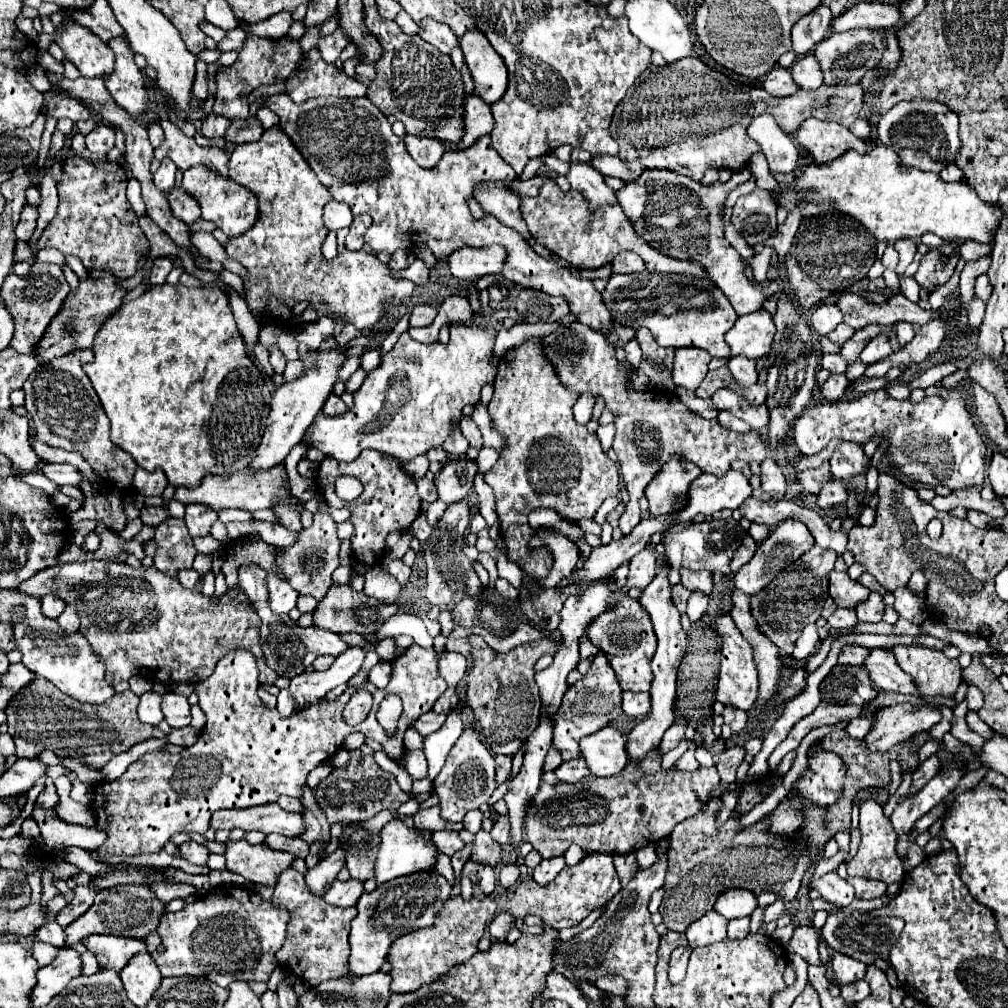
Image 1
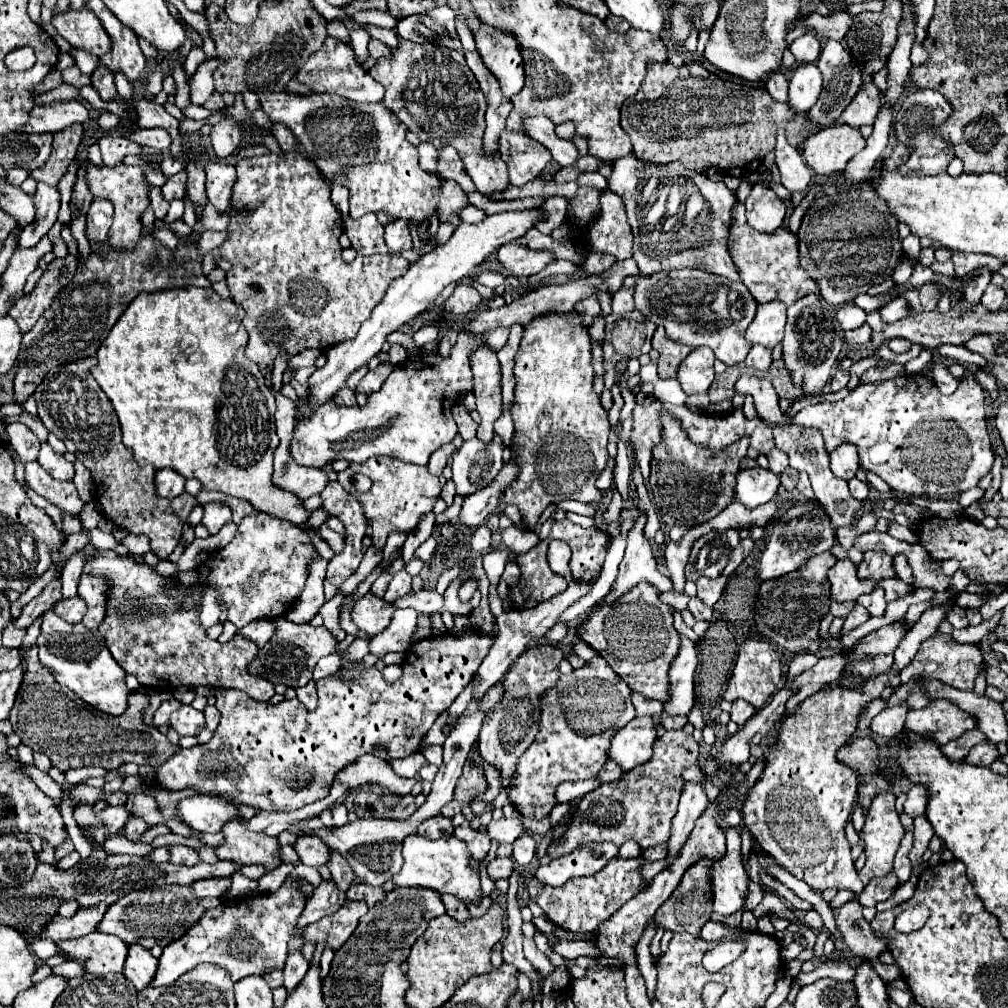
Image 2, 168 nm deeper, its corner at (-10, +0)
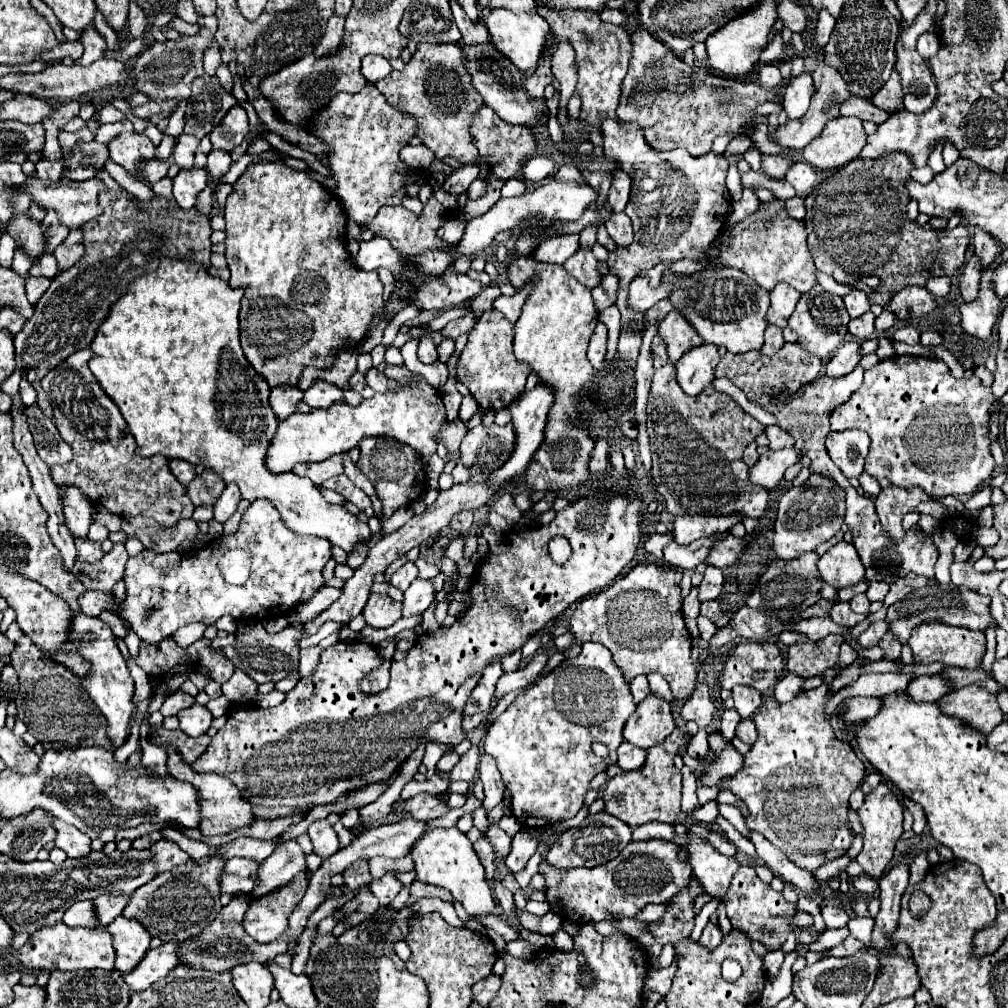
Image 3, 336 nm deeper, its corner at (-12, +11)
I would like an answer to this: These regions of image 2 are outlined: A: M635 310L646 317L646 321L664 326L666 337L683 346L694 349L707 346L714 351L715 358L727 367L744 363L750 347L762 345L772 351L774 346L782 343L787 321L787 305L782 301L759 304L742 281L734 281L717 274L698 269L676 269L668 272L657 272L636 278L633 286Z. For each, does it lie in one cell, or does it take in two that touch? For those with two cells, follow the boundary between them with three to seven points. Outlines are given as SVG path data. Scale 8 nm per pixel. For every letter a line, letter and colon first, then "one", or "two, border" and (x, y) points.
A: two, border (757, 303), (751, 322), (744, 333), (744, 337), (752, 345)

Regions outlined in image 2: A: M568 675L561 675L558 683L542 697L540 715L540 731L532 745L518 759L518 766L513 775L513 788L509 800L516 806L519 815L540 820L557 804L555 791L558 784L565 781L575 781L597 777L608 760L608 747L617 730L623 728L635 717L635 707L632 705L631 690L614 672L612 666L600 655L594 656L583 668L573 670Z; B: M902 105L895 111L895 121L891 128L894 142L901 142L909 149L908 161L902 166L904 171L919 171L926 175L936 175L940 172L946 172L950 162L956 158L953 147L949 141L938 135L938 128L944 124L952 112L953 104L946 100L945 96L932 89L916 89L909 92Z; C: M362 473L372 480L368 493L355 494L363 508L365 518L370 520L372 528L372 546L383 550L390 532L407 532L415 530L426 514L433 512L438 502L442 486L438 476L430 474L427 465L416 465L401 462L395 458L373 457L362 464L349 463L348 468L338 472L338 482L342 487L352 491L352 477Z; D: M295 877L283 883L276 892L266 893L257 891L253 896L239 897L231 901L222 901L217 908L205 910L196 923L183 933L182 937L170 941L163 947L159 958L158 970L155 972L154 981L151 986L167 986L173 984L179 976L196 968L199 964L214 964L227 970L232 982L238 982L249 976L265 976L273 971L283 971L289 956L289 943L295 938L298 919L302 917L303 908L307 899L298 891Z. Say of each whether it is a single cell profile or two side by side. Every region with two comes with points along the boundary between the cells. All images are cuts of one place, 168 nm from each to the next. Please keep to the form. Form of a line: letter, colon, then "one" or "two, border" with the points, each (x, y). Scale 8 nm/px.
A: one
B: one
C: one
D: one

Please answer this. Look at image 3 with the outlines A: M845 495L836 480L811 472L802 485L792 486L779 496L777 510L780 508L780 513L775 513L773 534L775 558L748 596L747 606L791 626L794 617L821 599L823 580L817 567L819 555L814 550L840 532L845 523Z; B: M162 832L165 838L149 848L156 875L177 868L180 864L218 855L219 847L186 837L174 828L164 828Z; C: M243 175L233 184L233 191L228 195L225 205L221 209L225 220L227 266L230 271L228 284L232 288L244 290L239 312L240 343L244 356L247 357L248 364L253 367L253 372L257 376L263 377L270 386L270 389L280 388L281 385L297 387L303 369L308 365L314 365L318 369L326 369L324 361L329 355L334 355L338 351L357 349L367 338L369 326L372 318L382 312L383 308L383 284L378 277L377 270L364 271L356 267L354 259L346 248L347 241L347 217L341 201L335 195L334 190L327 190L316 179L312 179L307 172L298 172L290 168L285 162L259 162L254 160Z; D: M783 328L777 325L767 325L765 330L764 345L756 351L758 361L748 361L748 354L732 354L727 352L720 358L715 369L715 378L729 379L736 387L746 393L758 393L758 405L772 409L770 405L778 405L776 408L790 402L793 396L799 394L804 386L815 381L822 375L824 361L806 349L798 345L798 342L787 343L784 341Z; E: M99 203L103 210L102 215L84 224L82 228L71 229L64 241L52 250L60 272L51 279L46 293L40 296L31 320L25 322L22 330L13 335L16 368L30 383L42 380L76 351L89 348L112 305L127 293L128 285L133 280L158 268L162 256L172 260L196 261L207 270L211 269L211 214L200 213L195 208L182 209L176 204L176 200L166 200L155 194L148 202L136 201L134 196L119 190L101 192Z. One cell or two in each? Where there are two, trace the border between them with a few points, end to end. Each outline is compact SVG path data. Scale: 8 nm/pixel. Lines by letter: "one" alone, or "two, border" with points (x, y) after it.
A: two, border (813, 551), (809, 550), (789, 559), (781, 559), (775, 556)
B: two, border (164, 839), (175, 842), (192, 860)
C: one
D: two, border (785, 342), (774, 353), (764, 354), (758, 352)
E: two, border (82, 228), (83, 254), (73, 264), (60, 271)

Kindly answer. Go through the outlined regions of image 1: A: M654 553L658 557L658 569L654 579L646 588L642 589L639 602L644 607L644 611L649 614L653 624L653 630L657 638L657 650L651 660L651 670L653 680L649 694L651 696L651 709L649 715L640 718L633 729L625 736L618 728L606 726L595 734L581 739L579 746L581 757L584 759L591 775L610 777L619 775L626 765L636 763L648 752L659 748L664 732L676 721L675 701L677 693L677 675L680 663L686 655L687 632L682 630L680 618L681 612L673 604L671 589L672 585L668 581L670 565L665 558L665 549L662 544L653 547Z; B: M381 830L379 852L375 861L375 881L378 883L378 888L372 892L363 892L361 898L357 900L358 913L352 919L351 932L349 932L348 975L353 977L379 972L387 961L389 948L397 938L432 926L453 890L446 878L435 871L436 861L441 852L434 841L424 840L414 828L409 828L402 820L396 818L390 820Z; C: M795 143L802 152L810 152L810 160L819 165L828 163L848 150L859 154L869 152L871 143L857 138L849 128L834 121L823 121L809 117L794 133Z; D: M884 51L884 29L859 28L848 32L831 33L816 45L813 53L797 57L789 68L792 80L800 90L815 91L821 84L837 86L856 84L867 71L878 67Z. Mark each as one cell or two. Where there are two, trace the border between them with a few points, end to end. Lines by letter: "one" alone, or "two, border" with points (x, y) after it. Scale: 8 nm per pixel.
A: two, border (627, 736), (624, 742), (627, 759), (630, 763)
B: two, border (434, 871), (420, 870), (407, 875), (393, 877), (378, 885)
C: one
D: two, border (813, 53), (819, 63), (823, 83)

